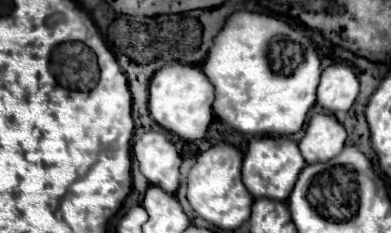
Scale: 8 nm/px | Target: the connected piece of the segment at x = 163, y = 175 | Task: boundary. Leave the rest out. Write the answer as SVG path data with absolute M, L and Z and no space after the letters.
M150 130L134 142L132 150L140 162L140 172L146 176L146 180L174 194L180 180L178 168L182 162L174 144L162 132Z

